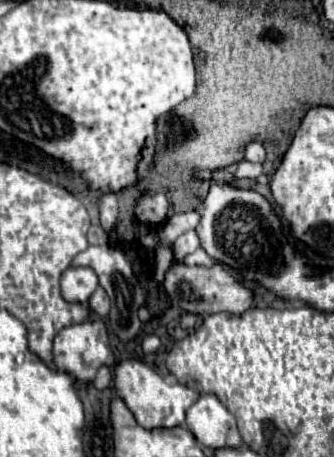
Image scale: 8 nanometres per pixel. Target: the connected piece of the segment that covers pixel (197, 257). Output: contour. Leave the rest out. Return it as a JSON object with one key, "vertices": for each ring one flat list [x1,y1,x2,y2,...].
{"vertices":[[196,249,194,253,190,253,190,255,184,257,184,263,186,263,186,265,204,265,204,267,212,267,216,261,210,259,210,255,206,255,206,251]]}

